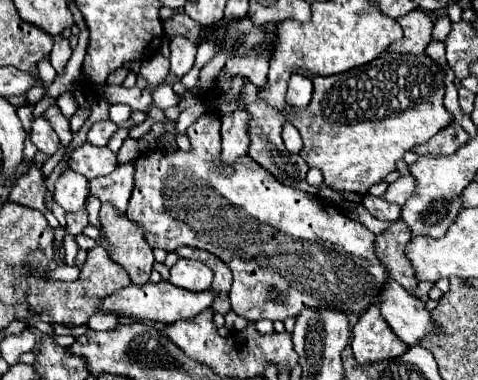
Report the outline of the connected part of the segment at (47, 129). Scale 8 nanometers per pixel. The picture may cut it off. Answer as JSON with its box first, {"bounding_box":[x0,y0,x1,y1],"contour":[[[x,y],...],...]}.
{"bounding_box":[31,115,59,155],"contour":[[[45,115],[33,119],[31,139],[37,145],[37,149],[43,151],[43,153],[47,153],[47,155],[51,155],[53,151],[57,151],[55,147],[59,147],[59,137],[53,131],[53,127],[51,127],[51,123],[49,123],[49,119]]]}

